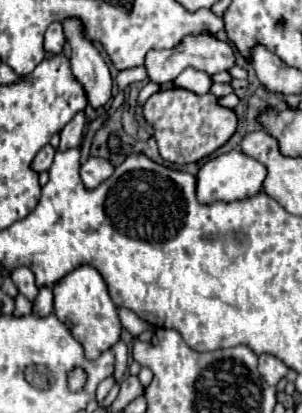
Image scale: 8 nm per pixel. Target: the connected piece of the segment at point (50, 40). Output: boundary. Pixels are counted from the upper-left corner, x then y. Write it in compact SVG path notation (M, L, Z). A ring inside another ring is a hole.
M52 23L46 29L46 35L44 35L44 49L46 49L46 53L50 53L50 55L62 53L64 43L66 43L66 37L62 33L62 25L60 23Z

